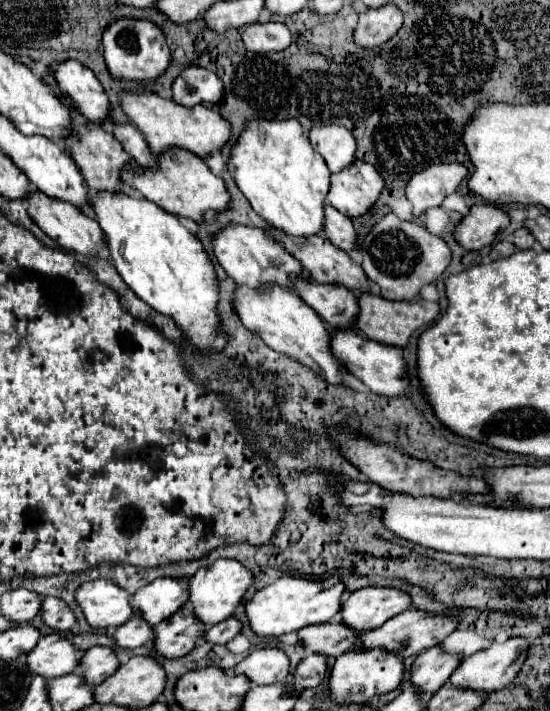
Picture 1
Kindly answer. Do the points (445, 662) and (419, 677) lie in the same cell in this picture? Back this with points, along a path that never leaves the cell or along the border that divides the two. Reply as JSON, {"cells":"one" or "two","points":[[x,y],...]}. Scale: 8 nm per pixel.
{"cells":"one","points":[[438,662]]}

